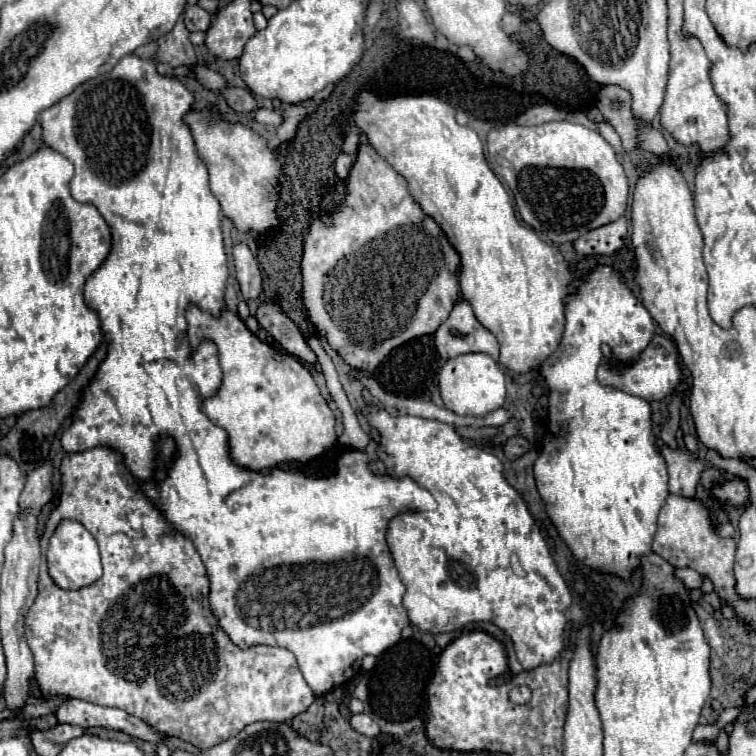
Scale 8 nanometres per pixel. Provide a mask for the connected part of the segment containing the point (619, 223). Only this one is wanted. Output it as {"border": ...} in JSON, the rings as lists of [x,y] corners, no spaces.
{"border":[[[625,218],[615,220],[613,224],[605,224],[601,228],[595,228],[593,232],[587,232],[585,236],[579,236],[573,242],[573,248],[579,256],[595,256],[595,254],[615,254],[621,250],[627,236],[627,224]]]}

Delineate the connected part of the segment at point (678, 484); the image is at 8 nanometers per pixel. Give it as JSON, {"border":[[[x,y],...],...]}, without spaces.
{"border":[[[657,438],[659,454],[665,458],[669,470],[669,492],[683,498],[693,498],[695,486],[703,472],[703,462],[685,448],[671,448]]]}

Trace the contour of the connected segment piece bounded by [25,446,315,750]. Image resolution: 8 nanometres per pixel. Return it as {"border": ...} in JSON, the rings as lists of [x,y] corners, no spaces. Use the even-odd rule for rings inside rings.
{"border":[[[91,448],[85,452],[77,452],[77,454],[65,454],[61,460],[61,498],[57,508],[51,512],[47,524],[45,524],[45,532],[41,536],[41,552],[43,552],[43,562],[39,568],[39,592],[35,602],[31,604],[27,616],[25,616],[25,638],[27,644],[33,652],[35,658],[35,680],[43,692],[45,698],[53,698],[53,696],[65,696],[65,698],[79,698],[79,700],[87,700],[91,704],[99,704],[99,706],[115,706],[125,710],[127,714],[133,714],[137,718],[143,718],[147,724],[151,724],[153,728],[157,728],[163,734],[181,738],[191,742],[193,746],[205,750],[211,746],[217,746],[221,742],[225,742],[229,736],[235,736],[237,732],[241,732],[241,728],[253,724],[253,722],[263,722],[263,720],[273,720],[273,722],[287,722],[291,718],[295,718],[297,714],[305,712],[313,700],[315,694],[311,692],[311,688],[305,684],[297,660],[295,656],[287,650],[287,648],[277,648],[277,646],[267,646],[267,644],[259,644],[259,646],[251,646],[247,650],[241,650],[239,646],[235,646],[229,636],[219,628],[209,602],[207,602],[207,594],[209,594],[209,580],[207,580],[207,572],[205,566],[193,546],[193,542],[185,536],[181,536],[173,526],[169,526],[163,518],[163,514],[143,496],[143,492],[139,490],[139,484],[133,480],[133,476],[129,474],[129,470],[123,464],[123,456],[111,448]],[[61,520],[77,520],[81,522],[87,530],[91,530],[91,534],[95,536],[99,550],[101,550],[101,560],[103,560],[103,576],[89,584],[87,588],[79,588],[79,590],[63,590],[55,584],[55,580],[49,576],[47,566],[45,566],[45,552],[47,552],[47,542],[53,534],[53,530],[57,528],[57,524]]]}

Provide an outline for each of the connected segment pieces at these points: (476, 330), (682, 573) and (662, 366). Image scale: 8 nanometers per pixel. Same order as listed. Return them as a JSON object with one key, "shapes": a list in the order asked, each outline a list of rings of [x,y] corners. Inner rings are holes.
{"shapes":[[[[459,300],[449,318],[435,332],[435,348],[443,360],[469,352],[483,352],[499,360],[497,338],[479,324],[471,306]]],[[[675,568],[673,570],[675,578],[681,580],[687,588],[699,588],[701,586],[701,574],[691,570],[691,568]]],[[[653,336],[653,340],[647,344],[647,348],[639,354],[637,360],[633,360],[631,364],[625,364],[625,362],[615,362],[613,360],[613,352],[611,348],[605,344],[603,346],[603,362],[599,366],[599,372],[597,372],[597,378],[599,382],[605,386],[617,386],[619,390],[627,392],[627,394],[633,394],[633,396],[639,396],[639,398],[645,398],[649,402],[659,402],[667,396],[673,394],[675,386],[681,382],[681,366],[679,366],[679,356],[677,356],[677,350],[671,342],[671,338],[667,336]]]]}

